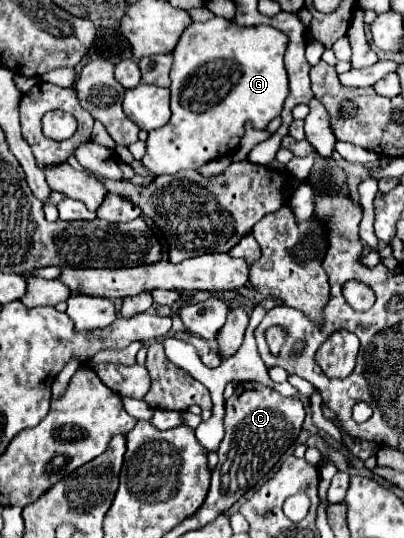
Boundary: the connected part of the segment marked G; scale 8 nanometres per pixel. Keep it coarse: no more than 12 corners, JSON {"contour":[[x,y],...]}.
{"contour":[[193,22],[173,50],[155,176],[237,150],[287,98],[287,36]]}

